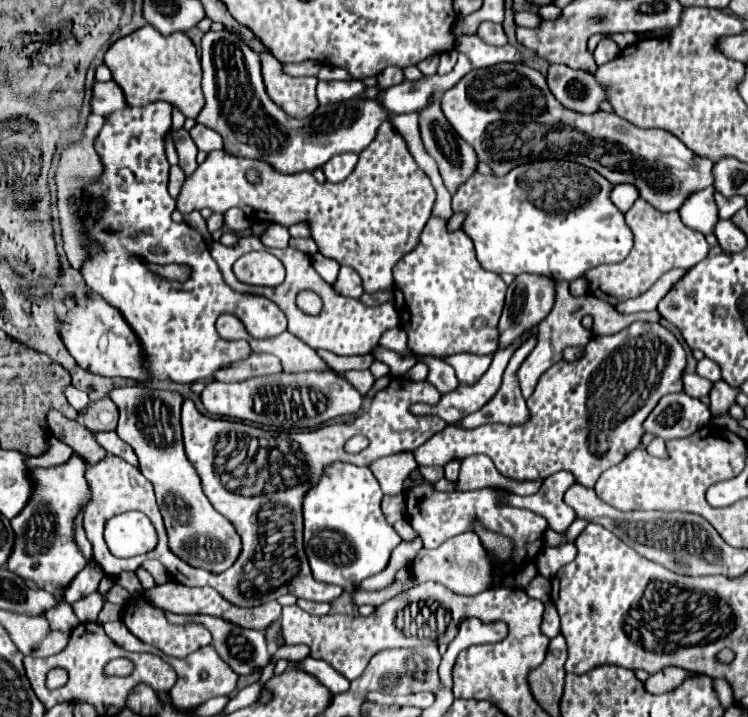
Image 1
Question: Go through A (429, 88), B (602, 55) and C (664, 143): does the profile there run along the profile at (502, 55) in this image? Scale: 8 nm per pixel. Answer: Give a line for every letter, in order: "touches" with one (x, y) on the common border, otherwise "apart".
A: touches (467, 59)
B: apart
C: touches (498, 63)

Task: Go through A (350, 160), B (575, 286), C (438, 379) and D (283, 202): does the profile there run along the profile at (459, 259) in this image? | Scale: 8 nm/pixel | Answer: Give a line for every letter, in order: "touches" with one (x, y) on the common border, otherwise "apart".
A: apart
B: apart
C: touches (431, 355)
D: touches (407, 253)

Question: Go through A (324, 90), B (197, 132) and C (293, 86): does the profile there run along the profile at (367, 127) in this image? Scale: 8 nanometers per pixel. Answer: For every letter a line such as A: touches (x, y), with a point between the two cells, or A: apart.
A: touches (338, 101)
B: touches (214, 130)
C: touches (273, 101)

